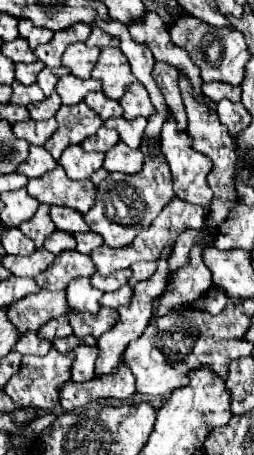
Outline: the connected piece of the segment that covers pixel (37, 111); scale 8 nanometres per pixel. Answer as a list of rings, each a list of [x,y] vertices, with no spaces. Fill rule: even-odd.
[[[51,93],[51,95],[49,95],[45,101],[41,101],[41,103],[29,103],[29,105],[27,105],[29,115],[31,115],[31,119],[35,119],[35,121],[53,117],[59,107],[61,107],[61,97],[59,97],[57,93]]]

